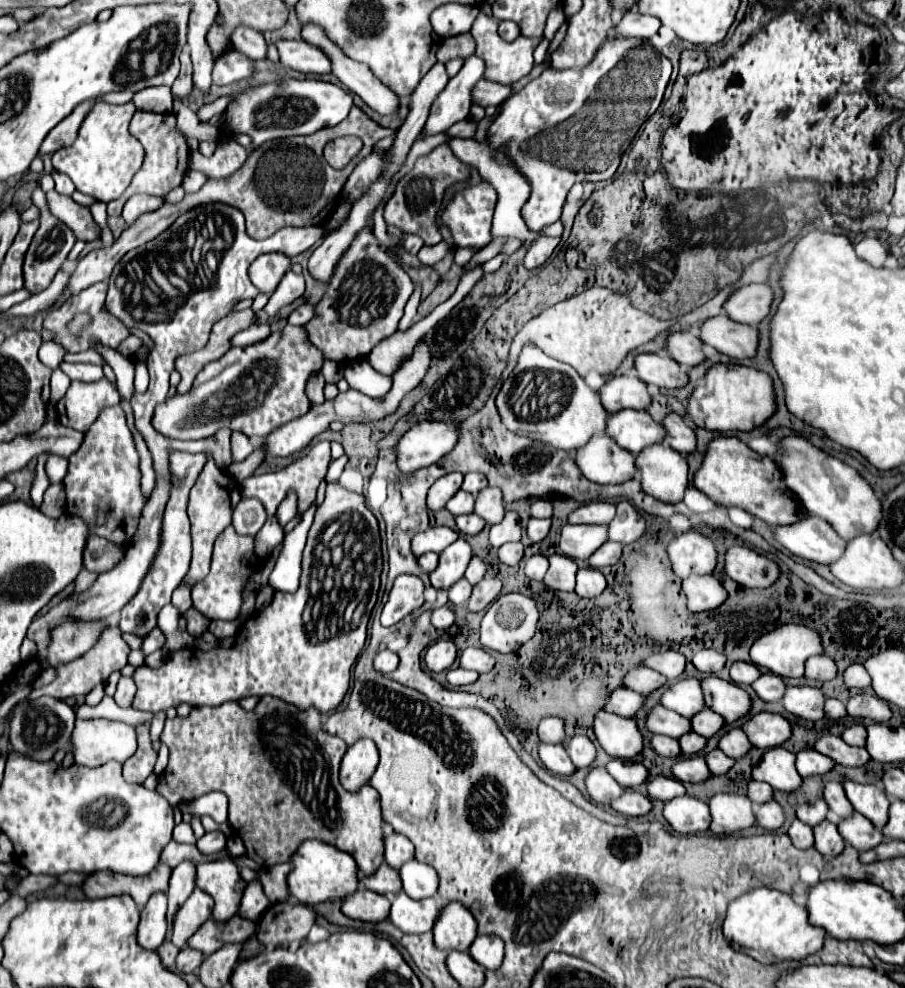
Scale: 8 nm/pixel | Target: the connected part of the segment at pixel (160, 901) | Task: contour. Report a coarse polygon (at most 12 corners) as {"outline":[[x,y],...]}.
{"outline":[[154,893],[140,913],[138,943],[158,949],[168,929],[166,893]]}

